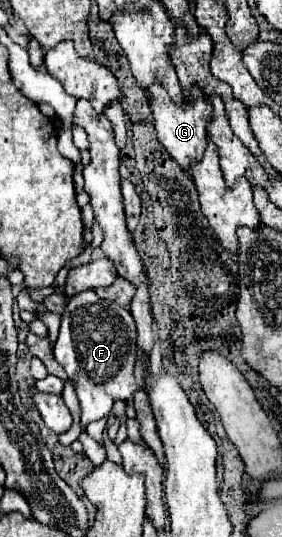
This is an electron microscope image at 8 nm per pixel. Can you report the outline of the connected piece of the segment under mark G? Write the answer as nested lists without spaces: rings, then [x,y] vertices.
[[[153,83],[147,89],[147,93],[149,93],[151,111],[153,111],[153,117],[155,117],[157,139],[167,149],[167,153],[183,169],[187,169],[189,161],[203,157],[203,153],[207,149],[207,123],[209,123],[207,119],[211,119],[211,103],[207,99],[203,99],[203,95],[195,95],[195,99],[185,97],[183,107],[175,107],[175,103],[171,101],[171,97],[167,95],[167,91],[163,89],[161,83]]]

